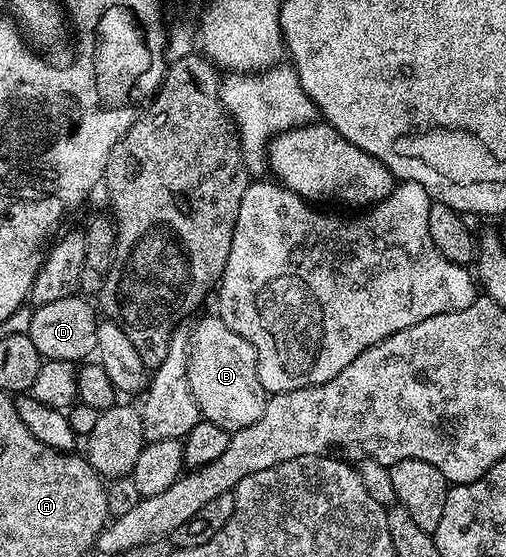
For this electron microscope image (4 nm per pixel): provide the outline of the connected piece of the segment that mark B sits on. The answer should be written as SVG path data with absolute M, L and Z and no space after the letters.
M211 314L196 322L185 355L187 385L202 419L221 426L228 434L234 434L241 428L253 426L253 422L261 418L269 393L261 386L253 346L245 342L241 334L233 334L218 315Z

